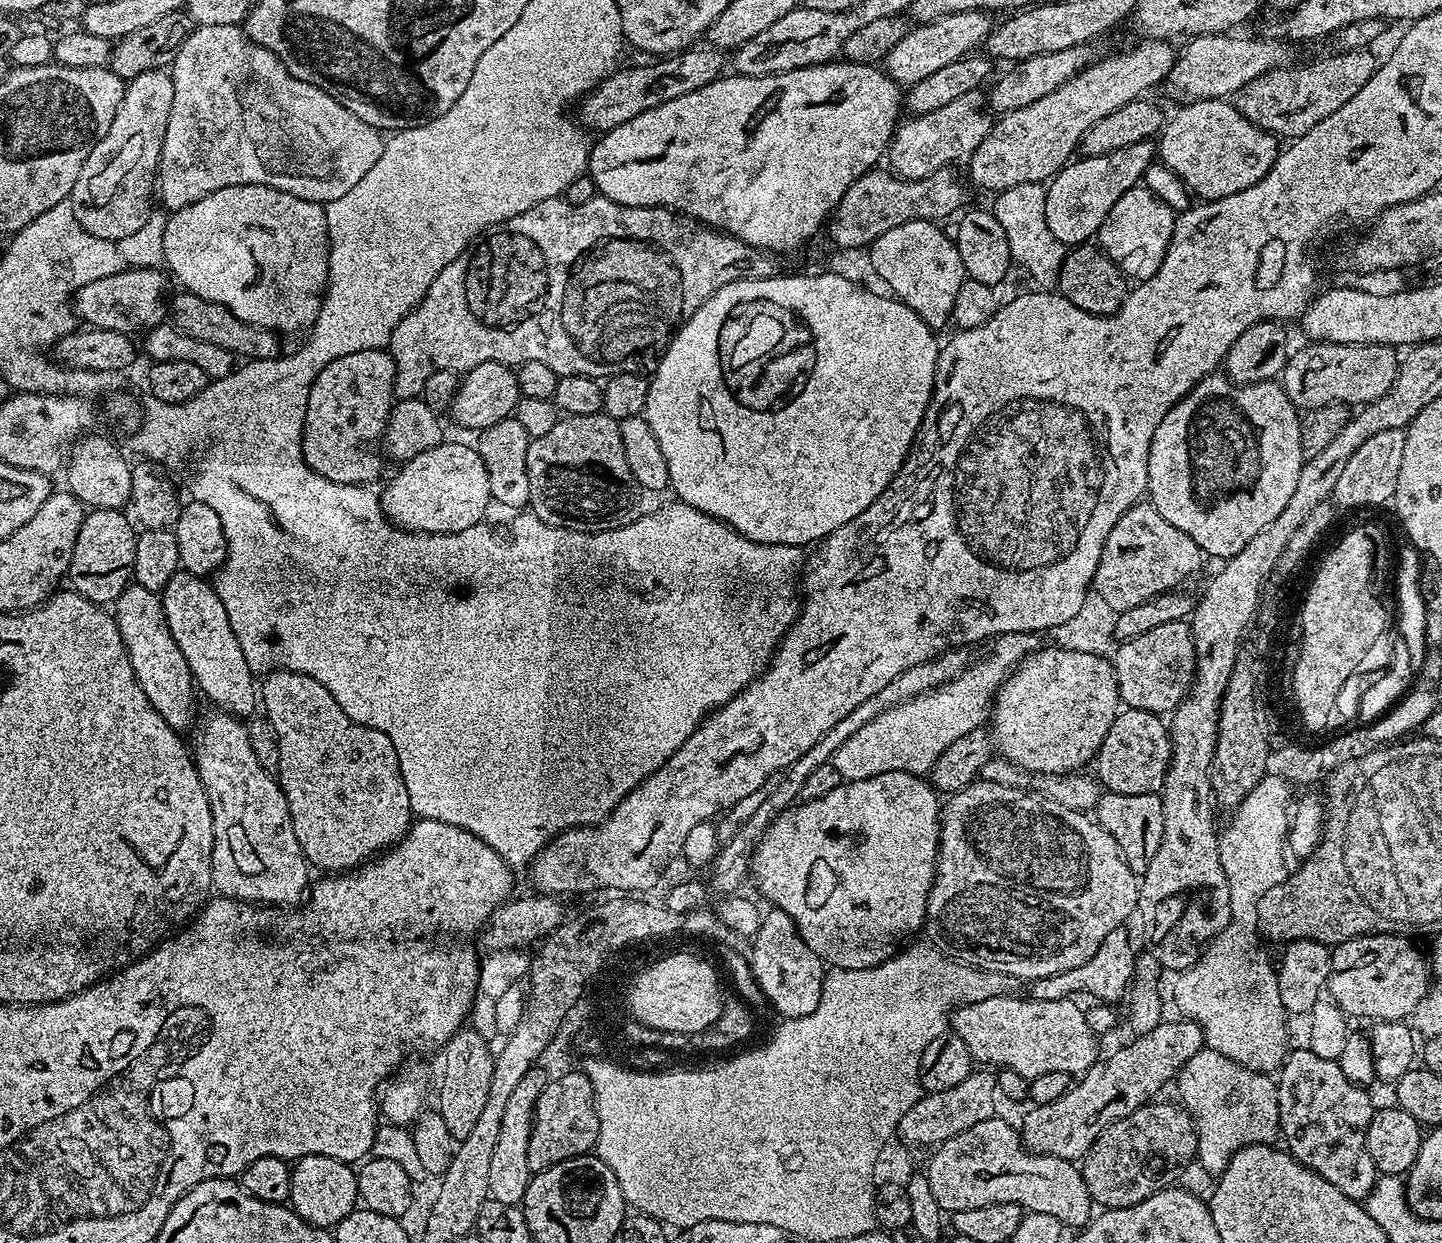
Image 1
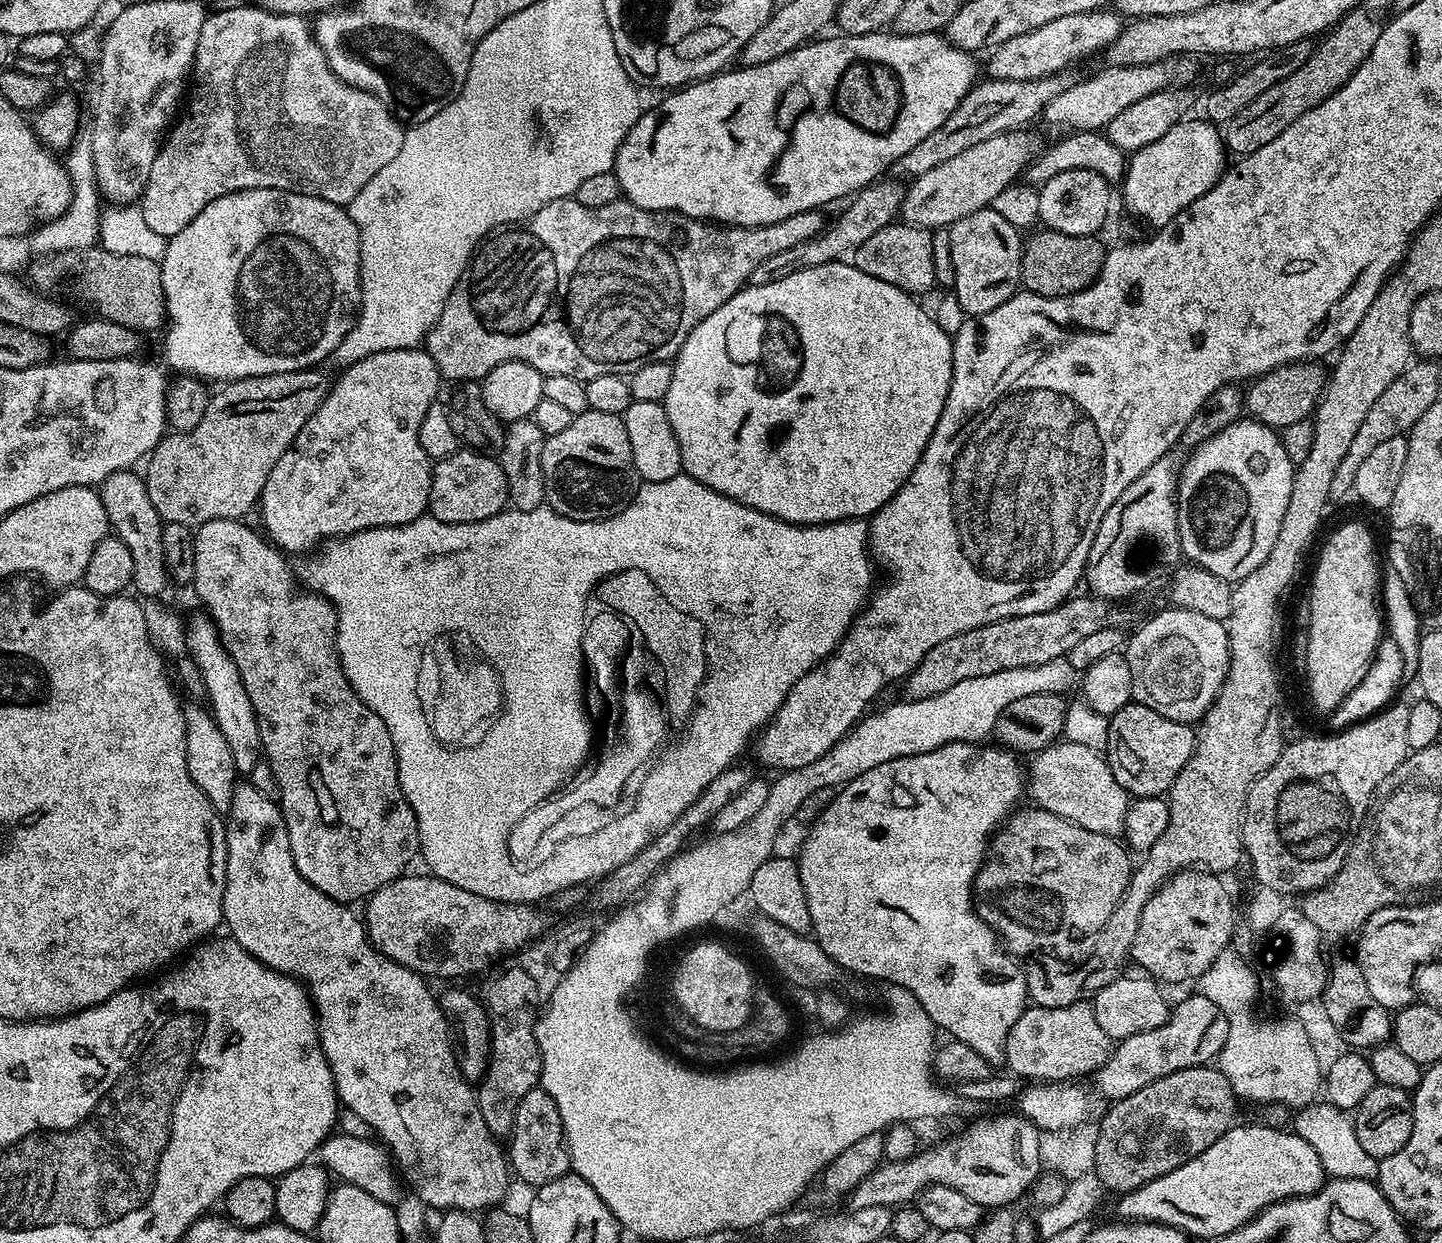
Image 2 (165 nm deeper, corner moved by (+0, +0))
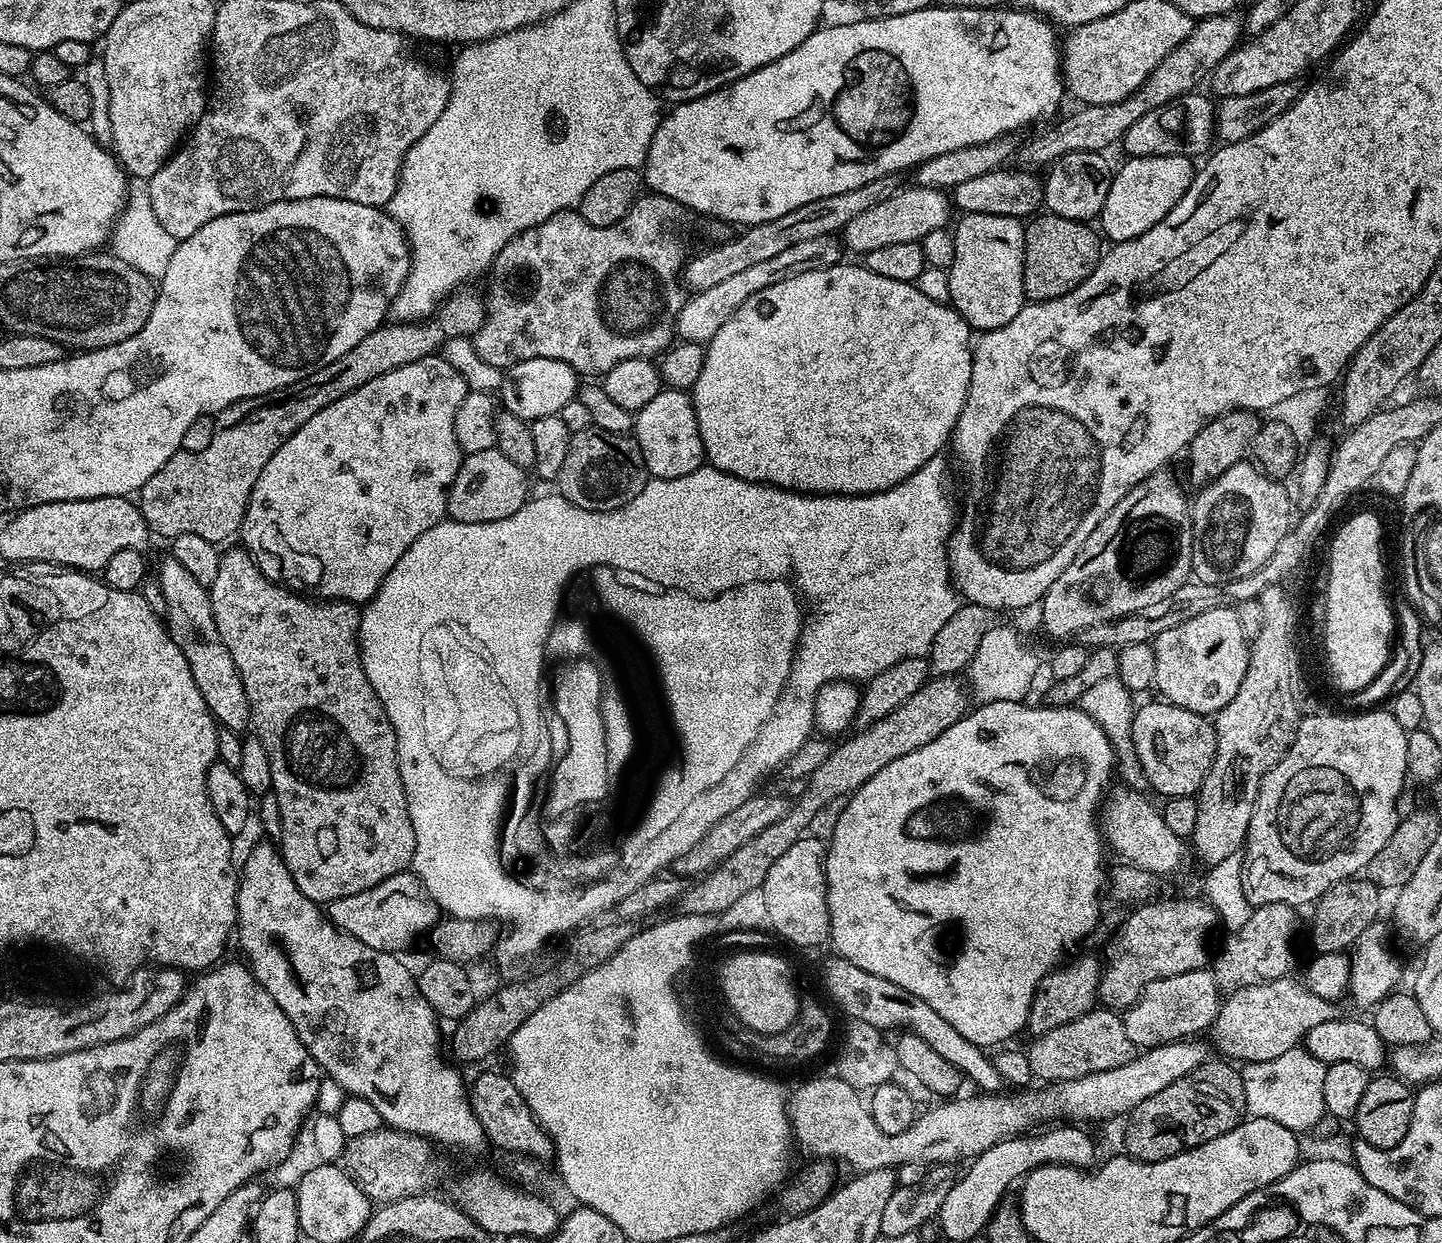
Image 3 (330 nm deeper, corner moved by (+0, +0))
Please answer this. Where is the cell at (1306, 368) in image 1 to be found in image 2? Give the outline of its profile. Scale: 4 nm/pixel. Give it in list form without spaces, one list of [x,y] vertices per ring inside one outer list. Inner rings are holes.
[[[1297,362],[1284,364],[1275,368],[1247,385],[1244,392],[1244,407],[1251,419],[1257,420],[1277,430],[1286,426],[1294,426],[1294,422],[1309,419],[1320,403],[1320,393],[1324,391],[1326,372],[1319,368],[1316,362]]]

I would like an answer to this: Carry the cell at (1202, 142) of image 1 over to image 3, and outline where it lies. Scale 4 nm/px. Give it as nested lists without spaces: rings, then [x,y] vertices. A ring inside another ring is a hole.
[[[1134,156],[1125,161],[1113,171],[1110,194],[1106,194],[1106,203],[1098,217],[1099,231],[1112,242],[1133,240],[1162,222],[1178,206],[1182,194],[1190,190],[1194,175],[1193,161],[1187,156]]]

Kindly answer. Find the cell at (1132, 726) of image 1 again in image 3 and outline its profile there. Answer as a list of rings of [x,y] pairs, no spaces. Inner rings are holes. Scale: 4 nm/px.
[[[1167,702],[1142,703],[1133,714],[1132,736],[1148,787],[1160,798],[1196,796],[1214,762],[1216,725],[1209,717]]]

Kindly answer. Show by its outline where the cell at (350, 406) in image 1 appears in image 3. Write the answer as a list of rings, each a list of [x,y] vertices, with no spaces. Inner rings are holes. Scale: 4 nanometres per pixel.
[[[433,354],[418,362],[398,366],[398,370],[390,370],[390,374],[378,374],[378,378],[370,378],[370,382],[338,398],[338,402],[330,402],[330,406],[318,410],[318,414],[314,414],[310,422],[302,422],[302,426],[298,426],[298,430],[294,430],[294,434],[290,434],[290,438],[286,438],[286,442],[278,446],[274,458],[266,462],[266,470],[258,474],[258,482],[254,482],[254,490],[250,494],[248,509],[238,533],[239,539],[244,539],[241,540],[243,547],[248,549],[253,560],[260,565],[261,574],[292,586],[300,583],[308,588],[316,588],[320,595],[317,597],[328,602],[345,600],[348,604],[363,606],[375,598],[380,583],[386,578],[386,574],[390,574],[398,558],[402,558],[402,554],[406,554],[406,550],[410,550],[412,543],[422,534],[426,534],[426,530],[445,519],[448,511],[448,488],[458,474],[462,459],[458,438],[454,438],[454,414],[458,412],[458,406],[462,406],[462,398],[466,398],[469,391],[464,375],[454,370],[454,366],[450,366],[443,355]]]

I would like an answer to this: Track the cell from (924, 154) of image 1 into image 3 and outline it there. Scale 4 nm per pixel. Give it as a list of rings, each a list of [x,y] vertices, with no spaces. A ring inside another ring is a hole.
[[[835,235],[810,238],[806,242],[797,242],[795,246],[789,246],[787,250],[774,254],[774,258],[758,262],[755,266],[749,266],[746,270],[725,278],[723,282],[718,282],[718,286],[710,286],[710,290],[692,292],[685,299],[680,313],[676,315],[675,335],[681,341],[712,340],[714,334],[718,334],[722,325],[736,313],[738,306],[746,302],[746,298],[758,294],[758,290],[766,290],[766,286],[774,286],[786,278],[794,278],[794,274],[806,274],[810,270],[822,270],[839,264],[842,260],[840,252],[842,253],[842,244]]]

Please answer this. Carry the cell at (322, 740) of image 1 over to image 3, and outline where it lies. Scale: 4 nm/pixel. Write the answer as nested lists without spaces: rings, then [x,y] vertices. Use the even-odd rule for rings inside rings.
[[[243,546],[232,548],[221,555],[218,574],[208,588],[208,597],[214,610],[214,626],[218,626],[218,634],[222,634],[222,642],[226,642],[230,658],[234,658],[234,666],[238,666],[238,674],[242,674],[246,698],[250,698],[251,731],[260,739],[262,746],[266,746],[266,754],[270,758],[271,792],[278,798],[278,810],[282,810],[282,834],[278,837],[278,847],[298,890],[302,890],[306,898],[327,906],[338,898],[362,894],[362,890],[370,890],[386,878],[405,871],[414,858],[416,845],[414,826],[410,822],[410,810],[406,806],[406,790],[402,786],[402,774],[398,768],[396,731],[378,694],[374,694],[374,686],[370,686],[370,678],[366,678],[366,670],[362,668],[360,661],[358,637],[361,609],[355,604],[346,603],[345,600],[316,602],[320,604],[311,604],[310,601],[303,600],[296,590],[262,575],[260,565]]]

